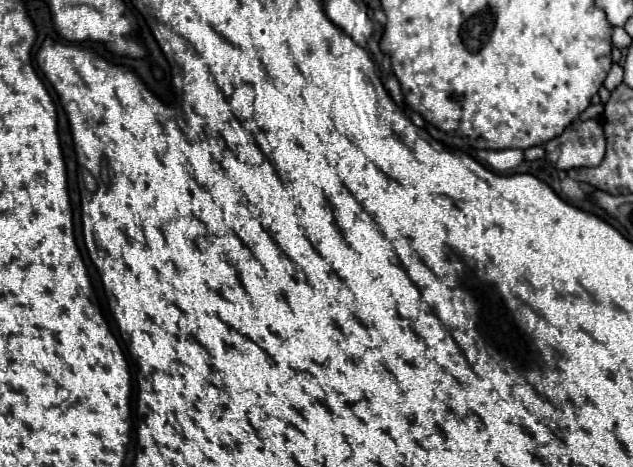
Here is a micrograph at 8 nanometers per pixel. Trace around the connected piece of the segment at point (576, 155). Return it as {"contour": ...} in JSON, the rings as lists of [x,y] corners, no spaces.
{"contour":[[[576,119],[566,131],[546,145],[546,161],[556,169],[596,167],[606,155],[606,137],[598,121]]]}

